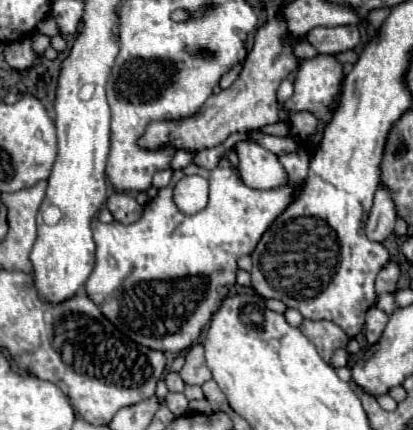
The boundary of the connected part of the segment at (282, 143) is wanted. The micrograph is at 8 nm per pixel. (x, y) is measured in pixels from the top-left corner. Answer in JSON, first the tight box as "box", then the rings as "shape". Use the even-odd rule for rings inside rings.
{"box":[248,130,296,154],"shape":[[[250,130],[248,132],[248,138],[252,142],[258,142],[262,148],[266,148],[266,150],[270,150],[274,154],[284,154],[284,152],[294,152],[296,150],[296,144],[290,140],[290,136],[278,138],[278,136],[262,134],[260,130]]]}

